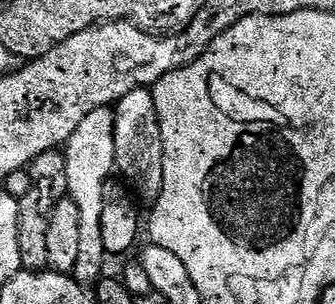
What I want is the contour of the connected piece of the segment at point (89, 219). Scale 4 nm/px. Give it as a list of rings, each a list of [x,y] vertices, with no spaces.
[[[112,107],[100,108],[91,113],[87,118],[83,118],[82,124],[75,129],[75,134],[71,134],[69,143],[64,145],[65,161],[67,162],[67,186],[69,187],[68,199],[79,206],[80,228],[80,249],[75,270],[71,273],[78,284],[86,286],[96,285],[97,281],[106,275],[105,260],[107,253],[103,246],[103,186],[114,175],[117,163],[115,162],[115,118]]]

